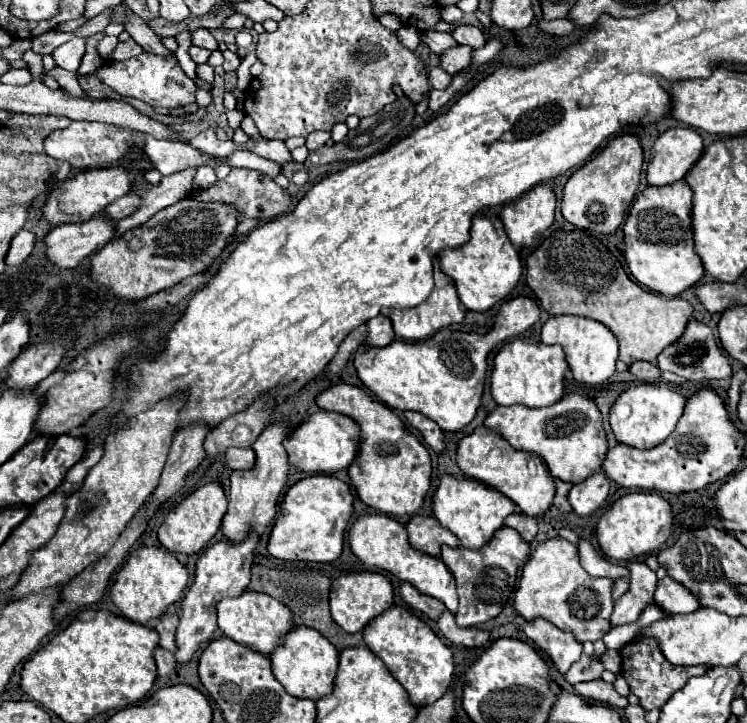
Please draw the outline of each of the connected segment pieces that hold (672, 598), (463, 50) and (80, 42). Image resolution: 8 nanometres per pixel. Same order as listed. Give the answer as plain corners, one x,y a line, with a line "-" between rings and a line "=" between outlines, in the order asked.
664,577
664,579
658,581
656,591
654,591
654,599
670,615
692,613
692,611
696,611
700,607
698,599
684,585
680,585
678,581
674,581
670,577
=
456,45
448,51
444,51
440,55
440,61
442,61
442,69
448,71
450,75
456,75
460,73
464,67
468,67
470,63
470,53
472,49
470,47
462,47
462,45
=
74,37
68,43
64,43
52,51
52,59
54,59
56,67
62,67
66,71
76,71
80,67
82,55
84,55
84,39
82,37

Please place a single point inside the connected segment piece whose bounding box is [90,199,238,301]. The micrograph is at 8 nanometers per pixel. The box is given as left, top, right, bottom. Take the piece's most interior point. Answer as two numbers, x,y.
183,239

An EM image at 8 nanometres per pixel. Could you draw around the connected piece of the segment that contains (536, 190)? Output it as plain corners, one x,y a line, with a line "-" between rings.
540,183
520,199
504,205
500,219
516,247
536,247
540,235
552,225
556,195
552,187

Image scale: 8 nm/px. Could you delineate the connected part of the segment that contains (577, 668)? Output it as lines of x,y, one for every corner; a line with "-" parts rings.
582,653
582,657
564,673
564,679
570,685
574,685
578,681
594,681
594,679
600,679
602,671
604,671
604,665
596,655
590,657
590,655

